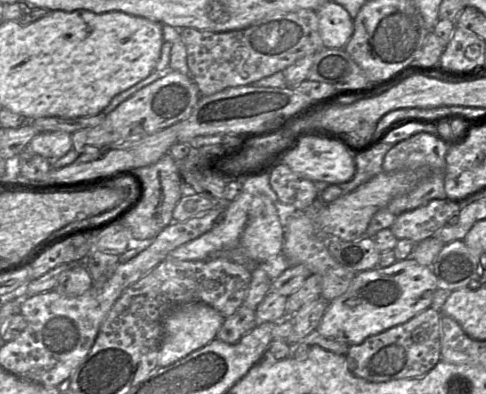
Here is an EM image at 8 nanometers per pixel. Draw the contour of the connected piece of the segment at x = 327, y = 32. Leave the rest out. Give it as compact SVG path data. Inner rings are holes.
M329 1L318 11L323 48L344 48L353 34L353 19L339 4Z

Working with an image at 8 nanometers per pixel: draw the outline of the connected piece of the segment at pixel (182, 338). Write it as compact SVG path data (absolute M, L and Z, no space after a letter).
M201 302L185 304L173 310L164 320L164 333L157 360L158 367L168 366L210 343L217 337L224 319L216 309Z

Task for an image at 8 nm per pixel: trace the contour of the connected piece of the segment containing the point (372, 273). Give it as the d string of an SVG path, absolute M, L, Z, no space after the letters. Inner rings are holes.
M412 257L397 260L387 267L378 266L359 272L346 292L329 302L317 330L326 337L343 340L349 345L361 344L369 336L403 324L420 312L430 308L437 289L439 289L438 281L432 268L419 264Z

